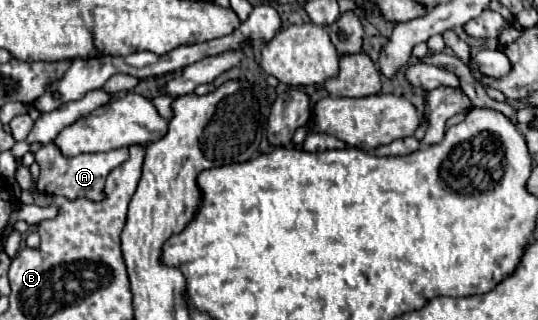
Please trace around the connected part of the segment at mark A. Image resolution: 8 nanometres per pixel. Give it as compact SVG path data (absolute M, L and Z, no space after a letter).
M55 144L41 146L39 152L35 154L37 164L41 166L41 174L37 178L37 190L45 194L59 194L69 200L77 198L87 198L91 202L101 202L105 198L105 180L109 172L123 162L129 160L129 150L127 148L117 148L105 154L79 154L79 156L63 156L61 150Z

